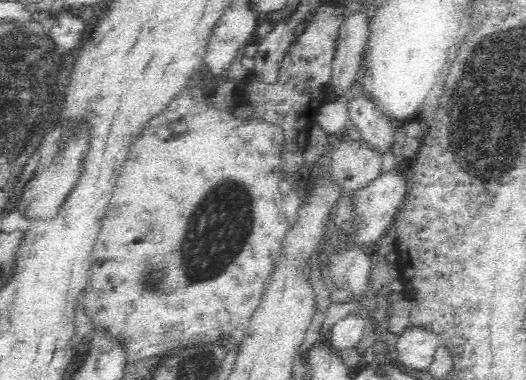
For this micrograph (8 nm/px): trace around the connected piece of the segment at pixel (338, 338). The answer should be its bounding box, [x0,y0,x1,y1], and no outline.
[326,311,365,351]

